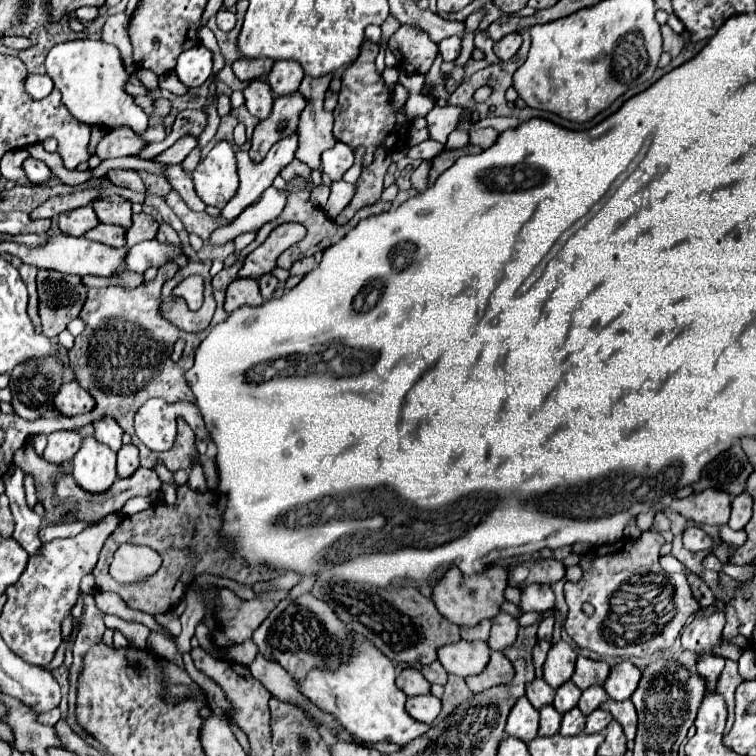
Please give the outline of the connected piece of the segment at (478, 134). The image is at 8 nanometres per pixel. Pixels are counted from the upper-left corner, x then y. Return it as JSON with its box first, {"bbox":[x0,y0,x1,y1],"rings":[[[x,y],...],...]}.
{"bbox":[470,129,498,149],"rings":[[[474,129],[474,131],[470,131],[470,143],[472,145],[480,145],[482,149],[488,149],[488,147],[492,147],[494,143],[496,143],[496,139],[498,139],[498,131],[496,129]]]}

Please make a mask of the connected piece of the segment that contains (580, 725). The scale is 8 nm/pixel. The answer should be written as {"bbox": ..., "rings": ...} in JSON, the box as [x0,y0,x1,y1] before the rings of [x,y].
{"bbox":[560,707,586,735],"rings":[[[572,707],[568,713],[562,715],[562,725],[560,725],[560,735],[578,735],[584,731],[586,717],[578,707]]]}

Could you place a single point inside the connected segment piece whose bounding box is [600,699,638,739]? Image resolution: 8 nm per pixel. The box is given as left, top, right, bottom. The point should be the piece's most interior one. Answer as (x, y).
(623, 711)

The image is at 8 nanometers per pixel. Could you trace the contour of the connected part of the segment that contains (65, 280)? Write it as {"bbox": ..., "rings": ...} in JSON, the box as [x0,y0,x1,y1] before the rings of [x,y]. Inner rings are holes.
{"bbox":[38,271,88,349],"rings":[[[38,271],[38,295],[40,295],[40,317],[42,333],[46,337],[56,337],[64,349],[74,345],[74,337],[64,331],[66,325],[78,317],[88,289],[82,285],[80,277]]]}

